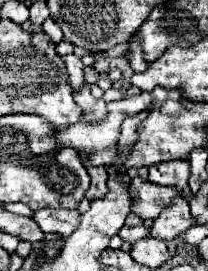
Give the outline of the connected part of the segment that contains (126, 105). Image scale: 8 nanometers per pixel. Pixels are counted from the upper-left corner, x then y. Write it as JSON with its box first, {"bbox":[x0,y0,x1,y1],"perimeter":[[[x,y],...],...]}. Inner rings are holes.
{"bbox":[55,96,135,166],"perimeter":[[[135,96],[123,98],[119,102],[107,104],[107,118],[97,124],[85,124],[83,120],[65,132],[57,132],[55,138],[59,146],[71,146],[79,152],[89,152],[89,160],[99,166],[111,166],[117,158],[117,136],[121,132],[121,124],[129,114],[135,114]]]}

